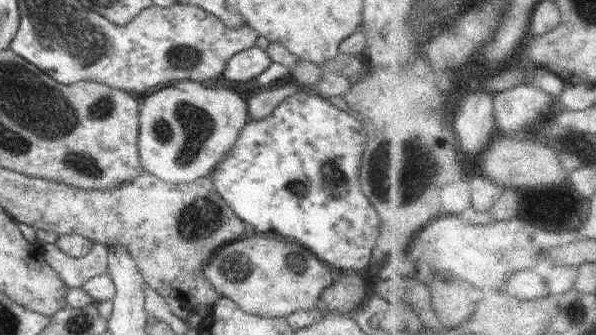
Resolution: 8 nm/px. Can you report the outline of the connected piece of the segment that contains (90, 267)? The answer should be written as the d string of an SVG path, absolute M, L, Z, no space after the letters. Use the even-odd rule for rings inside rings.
M94 243L90 251L81 258L71 258L62 253L54 244L42 245L46 263L69 288L82 288L93 277L107 272L109 247L104 243Z

